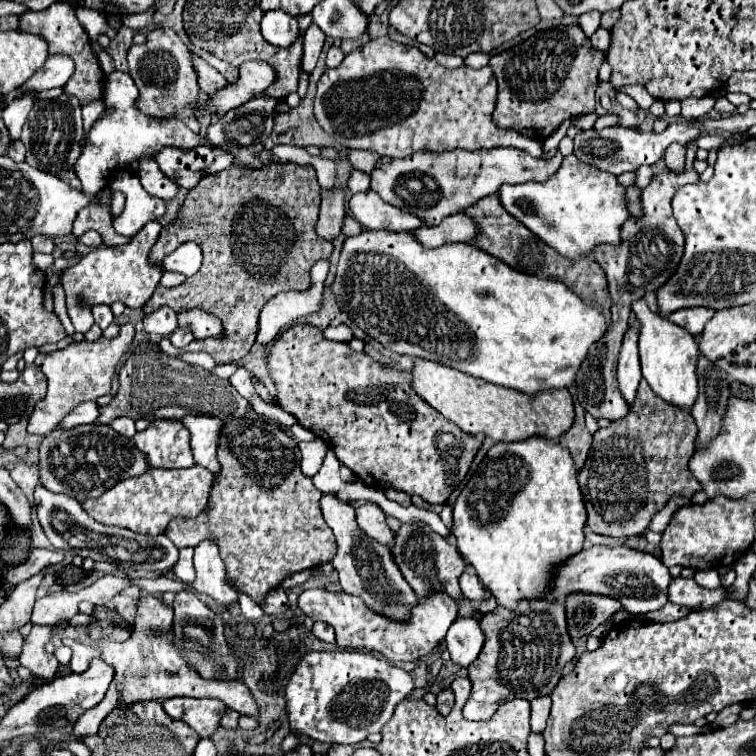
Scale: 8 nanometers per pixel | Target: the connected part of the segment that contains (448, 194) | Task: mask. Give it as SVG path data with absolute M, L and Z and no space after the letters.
M497 147L485 151L417 151L411 157L389 159L381 157L375 163L371 175L371 189L387 203L409 211L419 217L425 225L439 225L441 219L463 211L473 205L477 199L497 193L505 183L523 183L523 181L541 181L557 171L561 165L561 153L543 161L535 159L529 153L517 147Z

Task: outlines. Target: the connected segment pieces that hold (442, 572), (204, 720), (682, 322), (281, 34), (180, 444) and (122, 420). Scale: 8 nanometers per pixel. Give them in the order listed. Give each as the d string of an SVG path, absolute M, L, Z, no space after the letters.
M419 523L403 525L401 531L397 531L395 535L395 543L391 551L407 583L413 587L413 591L419 597L429 597L431 591L439 591L439 593L447 593L449 597L457 601L463 599L463 593L459 589L459 575L465 571L465 561L457 553L455 545L451 545L445 537L437 535L429 527L421 527Z
M177 697L177 699L165 699L163 711L169 717L187 723L205 739L217 731L221 717L227 711L227 705L219 699Z
M697 307L697 309L679 309L673 311L671 315L667 315L667 319L687 331L691 331L691 335L699 335L705 327L705 323L715 315L713 309L707 307Z
M267 11L261 19L261 33L269 43L289 47L299 35L297 19L285 11Z
M155 419L145 431L137 433L133 441L145 455L149 467L179 469L195 465L189 447L189 431L181 421Z
M119 417L111 423L111 427L119 433L119 435L125 435L125 437L133 437L137 431L135 431L135 421L133 419L127 419L127 417Z

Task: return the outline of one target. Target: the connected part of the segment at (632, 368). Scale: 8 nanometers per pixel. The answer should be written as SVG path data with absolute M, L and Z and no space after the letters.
M633 319L629 323L629 329L625 333L621 353L619 353L619 365L617 365L617 379L619 389L627 403L633 403L637 395L637 387L641 381L641 367L639 367L639 349L637 349L637 337L639 337L639 321Z

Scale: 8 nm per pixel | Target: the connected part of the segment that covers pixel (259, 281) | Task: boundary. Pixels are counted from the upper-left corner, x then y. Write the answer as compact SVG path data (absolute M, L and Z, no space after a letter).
M271 163L261 171L245 171L241 167L227 167L221 173L203 177L195 189L189 191L181 219L175 225L161 229L157 239L159 249L177 249L185 241L199 243L203 251L201 269L177 287L157 287L155 295L145 303L143 313L153 313L159 307L167 305L173 311L201 309L221 319L223 335L209 337L203 341L193 341L185 351L205 351L217 363L237 363L243 359L255 343L259 313L263 305L281 291L307 291L311 287L311 267L317 259L325 259L333 251L333 243L317 237L315 223L319 217L319 183L313 165L297 163Z

